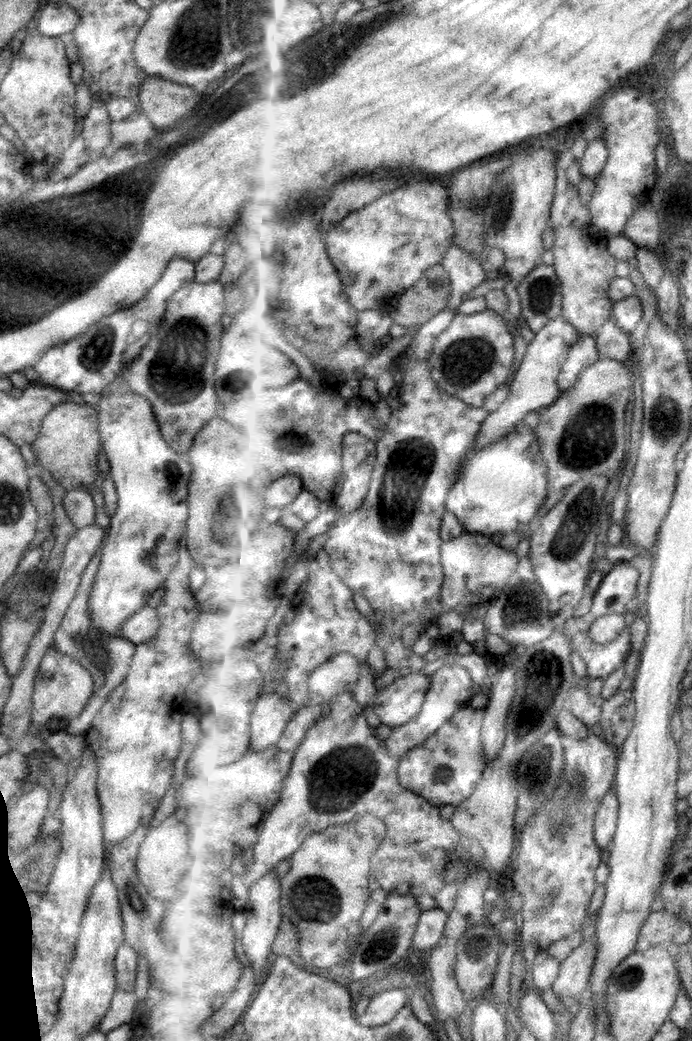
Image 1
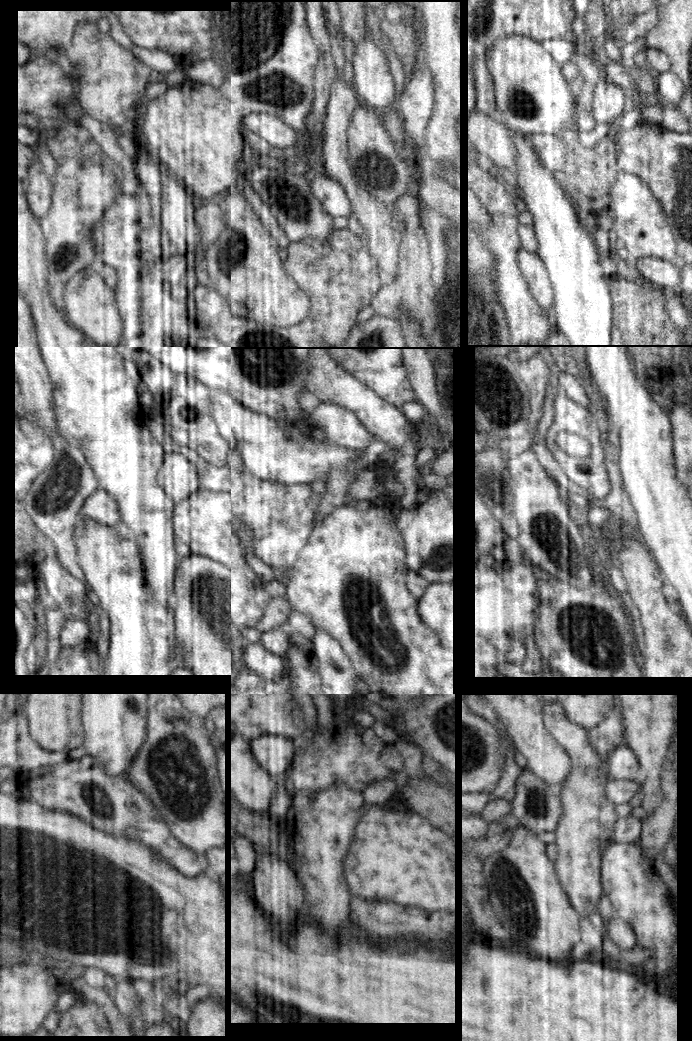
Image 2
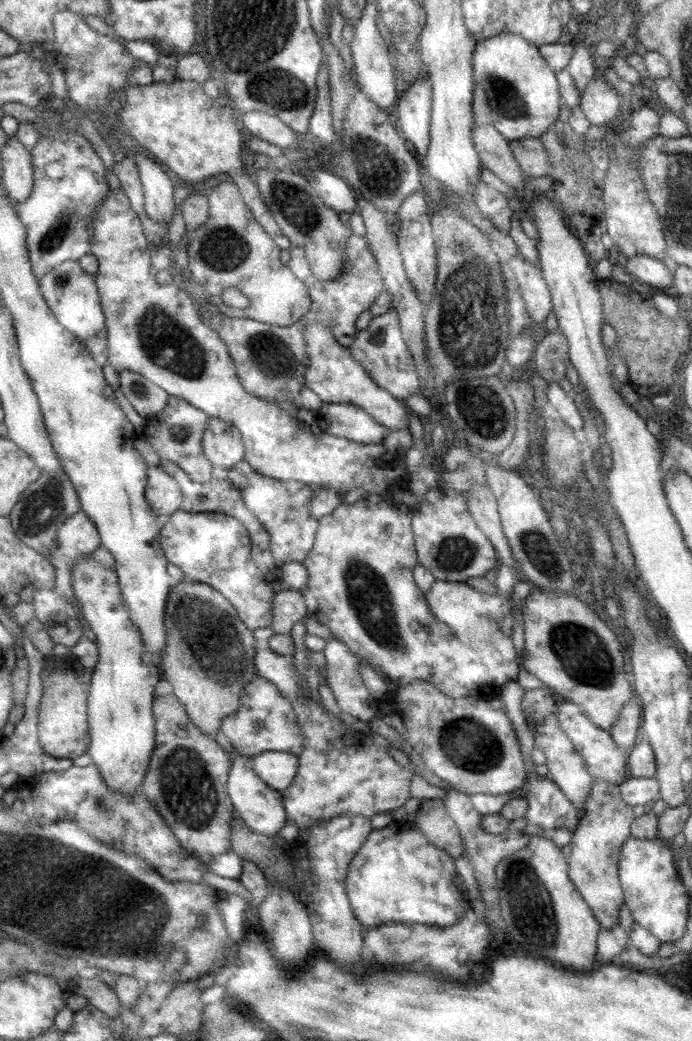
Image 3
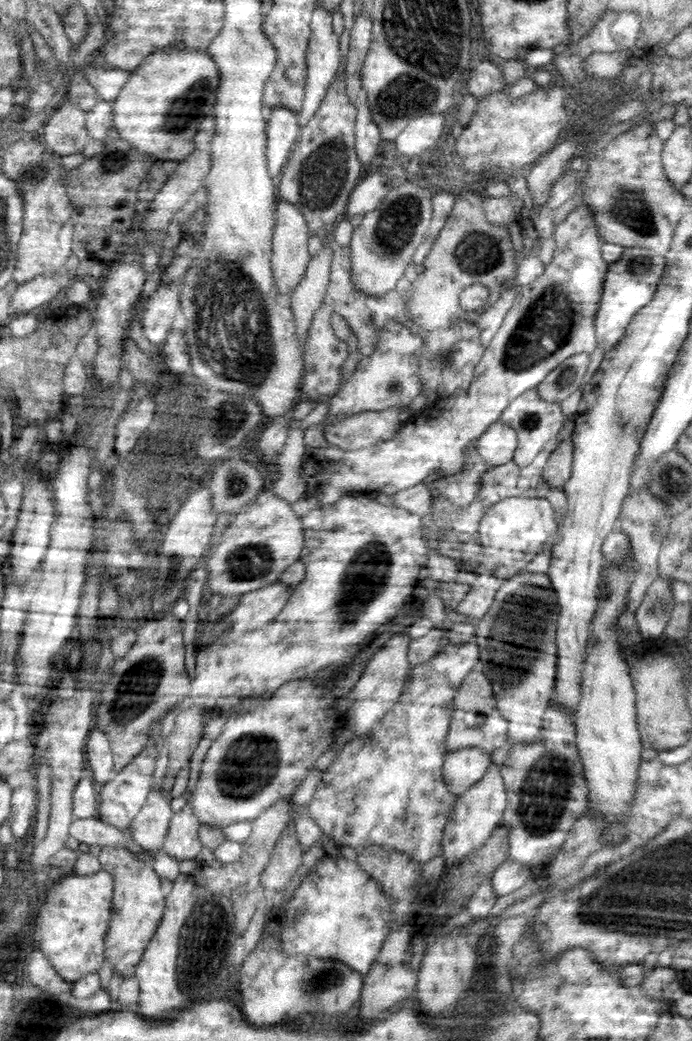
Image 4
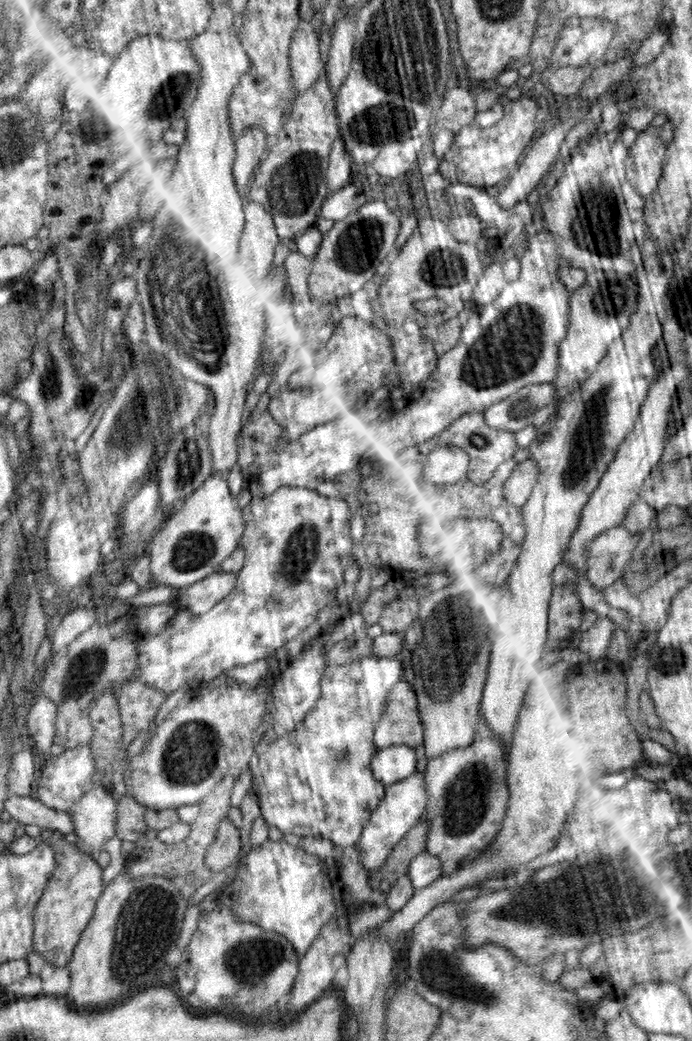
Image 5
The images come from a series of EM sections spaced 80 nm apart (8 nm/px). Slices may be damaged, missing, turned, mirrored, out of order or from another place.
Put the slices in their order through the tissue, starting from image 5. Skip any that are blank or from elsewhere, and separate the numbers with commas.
5, 4, 3, 2, 1

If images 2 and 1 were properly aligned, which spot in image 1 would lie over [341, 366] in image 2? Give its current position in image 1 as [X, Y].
[414, 760]

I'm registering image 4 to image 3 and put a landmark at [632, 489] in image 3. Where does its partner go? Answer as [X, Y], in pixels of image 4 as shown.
[79, 520]

